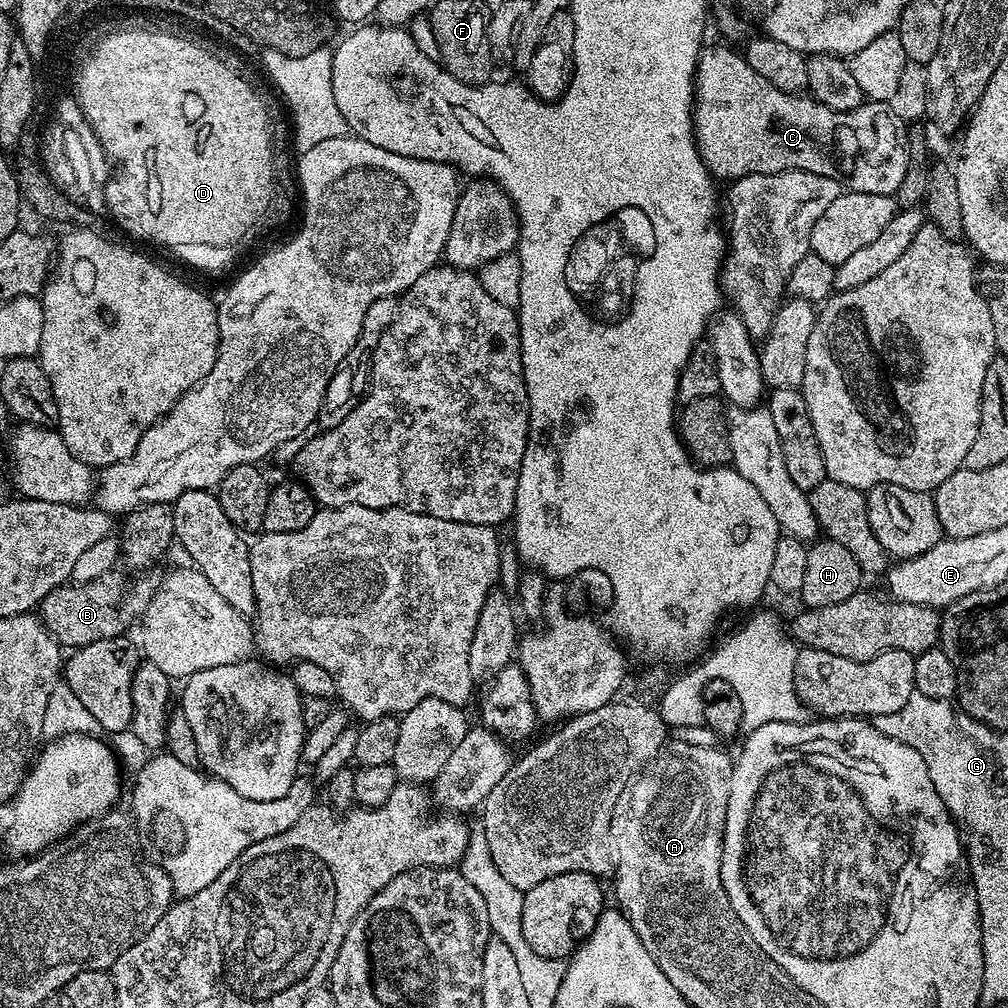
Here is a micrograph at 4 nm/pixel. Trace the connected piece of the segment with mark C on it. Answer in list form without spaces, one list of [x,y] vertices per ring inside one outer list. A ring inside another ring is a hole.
[[[723,43],[716,44],[713,48],[709,46],[701,47],[700,57],[696,63],[696,94],[694,97],[694,107],[692,110],[692,126],[696,133],[696,146],[700,149],[701,156],[708,166],[708,171],[713,177],[724,182],[737,180],[740,176],[750,174],[778,174],[779,172],[809,172],[810,174],[822,174],[826,178],[834,178],[840,181],[845,189],[854,192],[865,192],[866,194],[882,194],[883,196],[895,197],[898,186],[902,186],[902,178],[906,178],[908,169],[908,134],[909,129],[904,128],[904,120],[891,107],[891,103],[882,100],[868,100],[860,104],[849,112],[839,112],[830,110],[822,106],[808,94],[797,94],[778,90],[778,86],[770,86],[762,74],[755,72],[743,58],[739,51],[735,52],[735,47],[725,46]]]

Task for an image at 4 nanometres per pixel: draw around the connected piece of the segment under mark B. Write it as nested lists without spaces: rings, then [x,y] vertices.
[[[113,570],[102,574],[102,578],[94,578],[94,582],[61,584],[46,594],[38,606],[38,615],[57,642],[68,650],[125,635],[127,628],[131,624],[133,627],[144,615],[146,606],[150,606],[162,579],[156,570],[144,570],[133,576],[136,576],[133,580],[127,580],[120,570]]]

